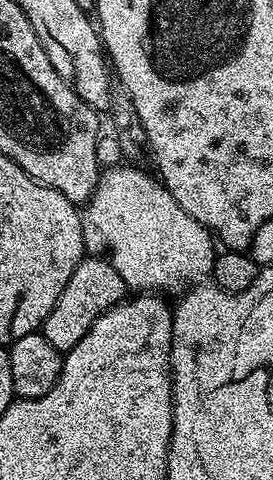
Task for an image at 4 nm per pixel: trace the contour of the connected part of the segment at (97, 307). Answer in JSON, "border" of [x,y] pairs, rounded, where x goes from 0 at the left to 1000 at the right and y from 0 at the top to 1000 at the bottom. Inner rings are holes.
{"border":[[[308,533],[289,554],[253,573],[253,590],[238,590],[238,606],[223,606],[223,623],[179,648],[158,669],[150,692],[194,723],[220,731],[264,727],[326,690],[326,681],[385,648],[436,633],[469,617],[465,592],[414,565],[414,556],[377,535]]]}

